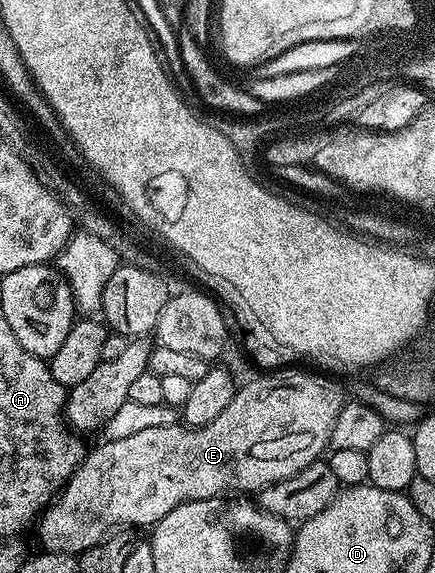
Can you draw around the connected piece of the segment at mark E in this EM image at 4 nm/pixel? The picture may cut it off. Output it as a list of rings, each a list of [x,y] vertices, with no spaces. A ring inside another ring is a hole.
[[[278,368],[262,373],[262,378],[251,379],[238,389],[231,404],[206,426],[174,424],[146,428],[123,440],[102,441],[102,446],[90,449],[40,515],[35,526],[40,549],[50,554],[80,556],[103,541],[114,528],[152,528],[179,504],[241,492],[237,490],[260,492],[264,486],[287,480],[287,476],[295,476],[295,472],[307,468],[307,464],[318,461],[326,453],[333,425],[345,407],[347,395],[339,383],[321,374],[293,369]]]

